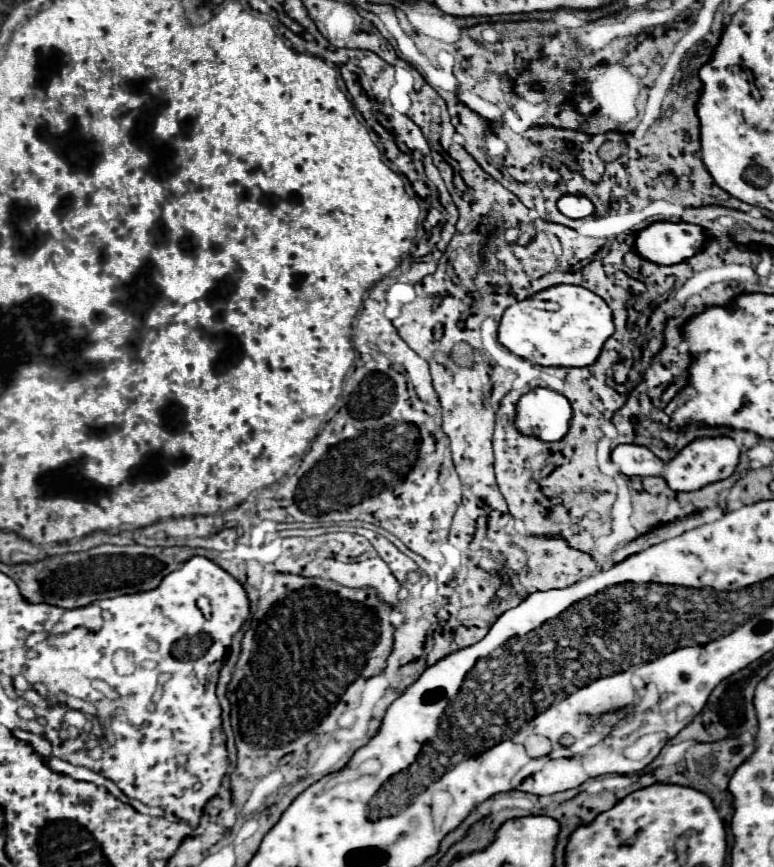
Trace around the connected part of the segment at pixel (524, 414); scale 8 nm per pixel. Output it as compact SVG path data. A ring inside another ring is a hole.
M537 387L517 401L515 427L523 435L553 443L567 435L571 415L571 403L565 395Z

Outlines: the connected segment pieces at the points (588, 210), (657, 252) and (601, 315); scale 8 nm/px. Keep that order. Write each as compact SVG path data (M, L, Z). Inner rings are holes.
M563 195L559 201L557 201L557 207L563 215L571 217L571 219L583 219L583 217L589 217L593 215L595 207L593 203L587 199L587 197L577 197L577 195Z
M659 221L637 235L635 249L641 257L657 265L675 265L701 253L705 241L707 233L699 225Z
M555 285L525 301L513 303L503 313L499 323L499 343L511 353L537 365L589 367L597 361L603 343L613 331L613 313L599 295L577 285ZM541 305L557 305L557 309Z

